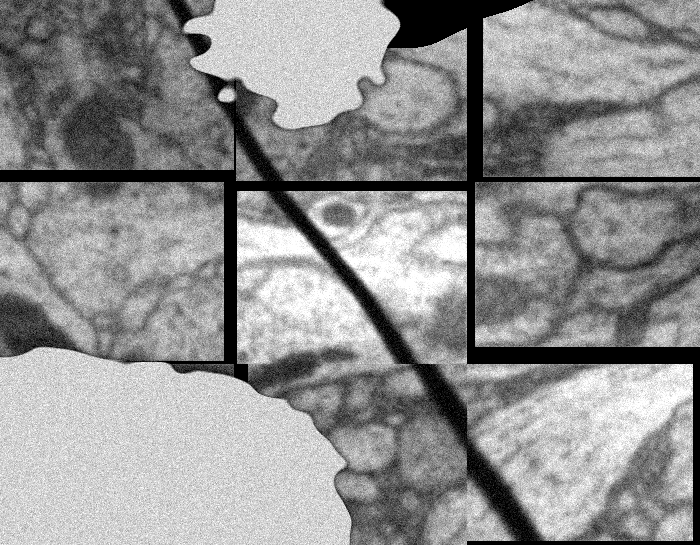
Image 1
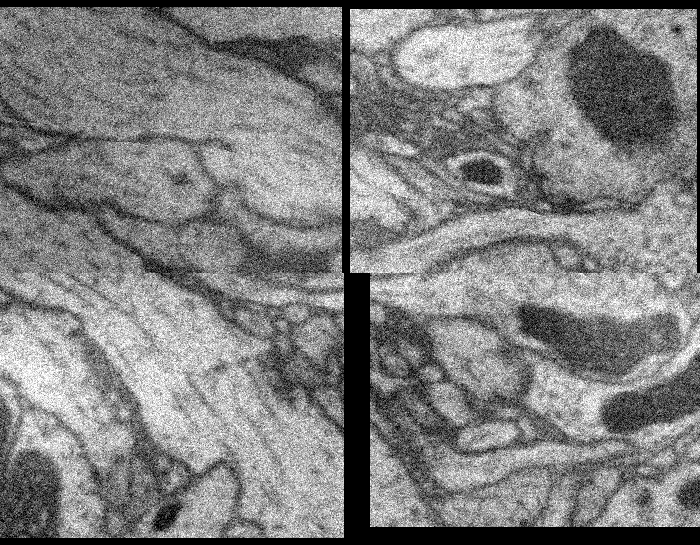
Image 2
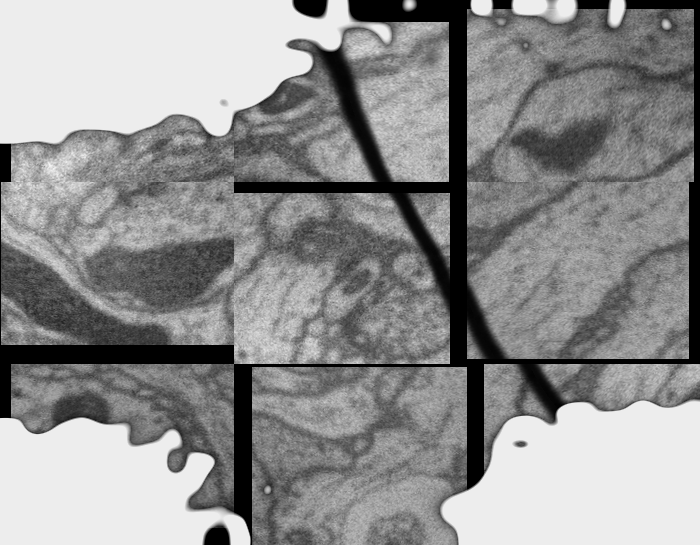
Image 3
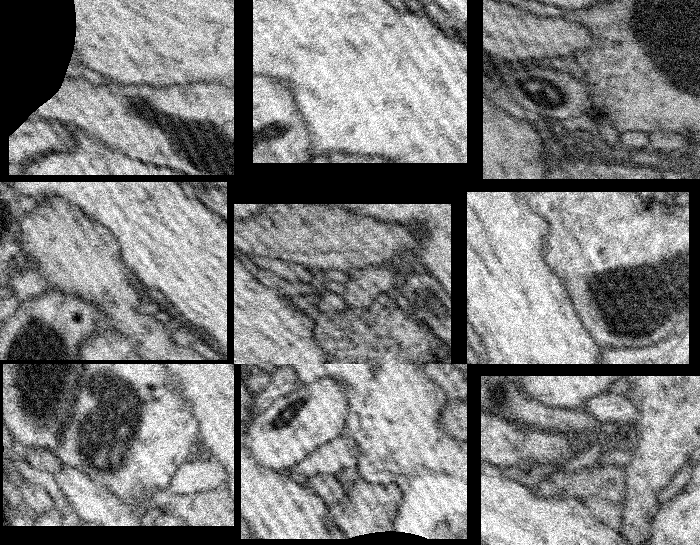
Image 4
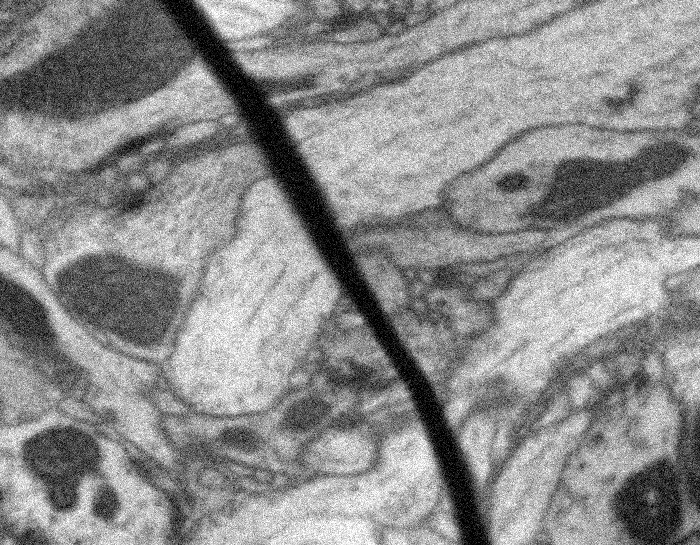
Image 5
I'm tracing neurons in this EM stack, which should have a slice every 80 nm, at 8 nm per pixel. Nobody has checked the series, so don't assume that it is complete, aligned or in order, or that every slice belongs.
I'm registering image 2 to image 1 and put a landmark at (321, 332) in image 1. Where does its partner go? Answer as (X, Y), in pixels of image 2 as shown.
(501, 279)

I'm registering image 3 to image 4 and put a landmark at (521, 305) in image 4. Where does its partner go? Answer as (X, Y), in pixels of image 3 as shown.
(271, 292)

